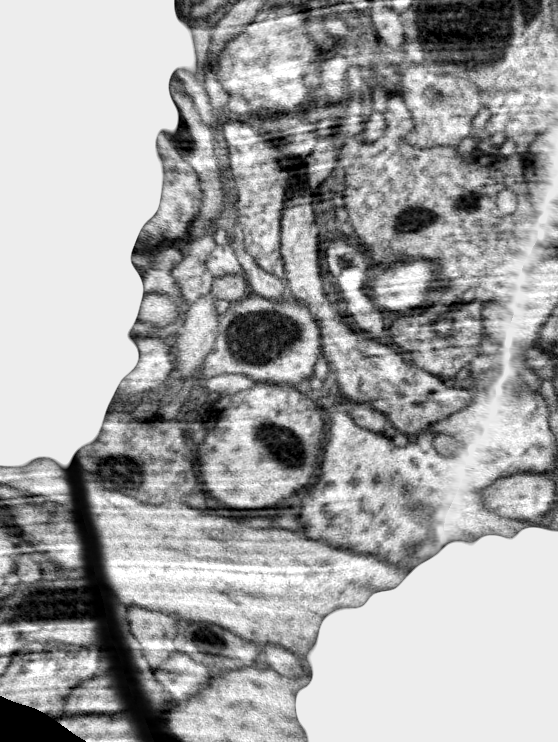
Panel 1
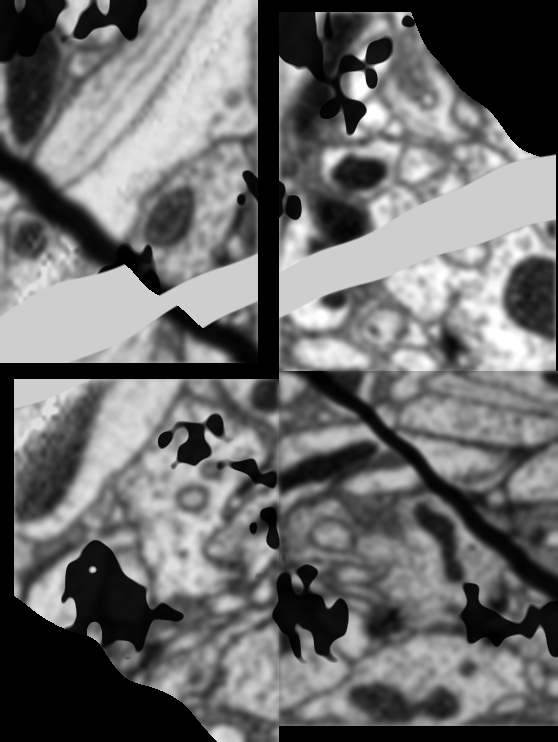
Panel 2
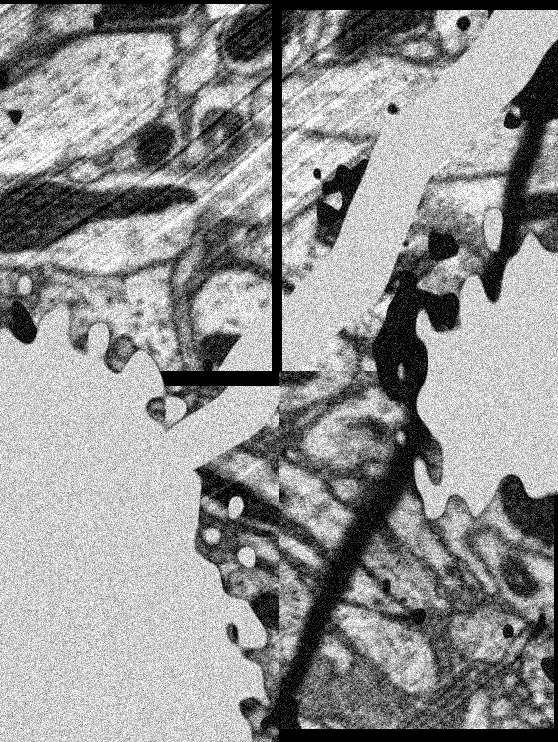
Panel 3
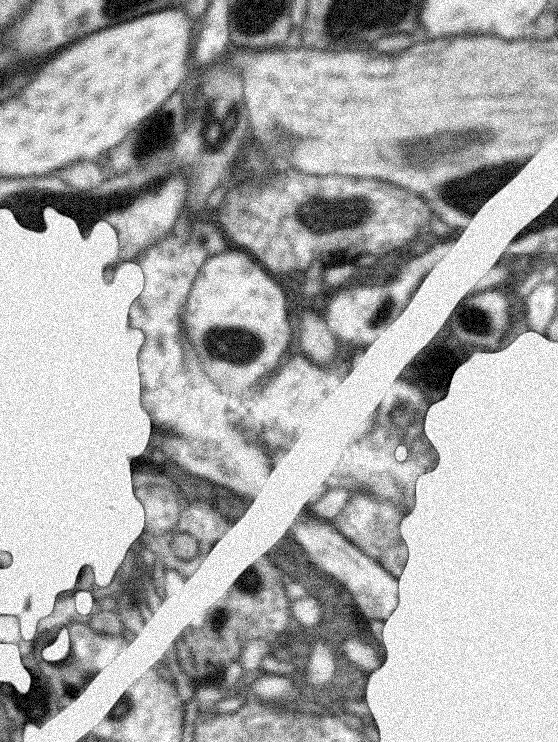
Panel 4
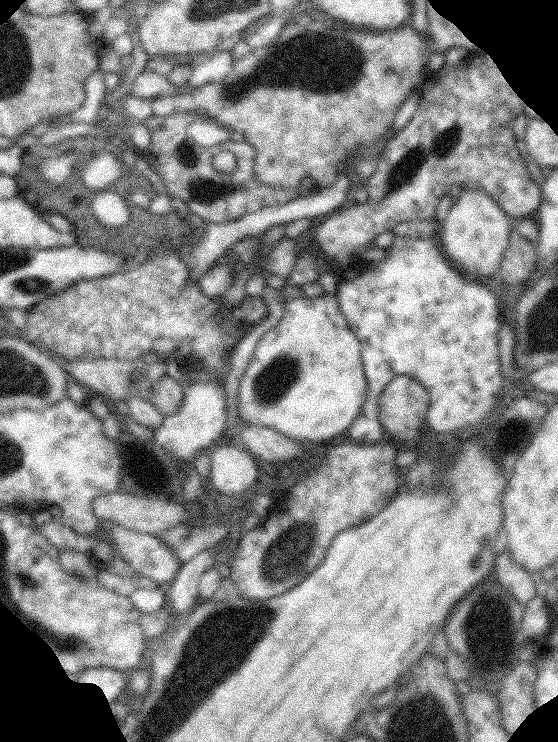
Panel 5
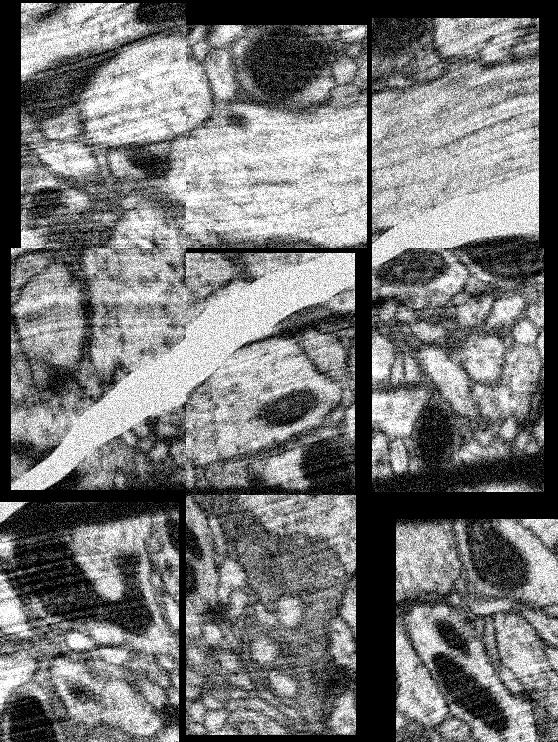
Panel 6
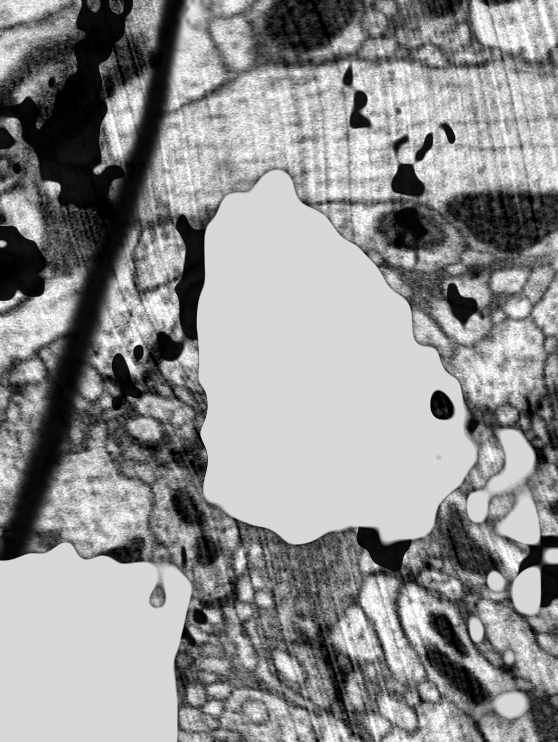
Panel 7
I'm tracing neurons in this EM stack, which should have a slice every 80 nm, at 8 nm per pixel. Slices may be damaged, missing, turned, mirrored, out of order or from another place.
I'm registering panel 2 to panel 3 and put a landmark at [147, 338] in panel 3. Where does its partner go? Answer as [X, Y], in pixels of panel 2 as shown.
[223, 447]

